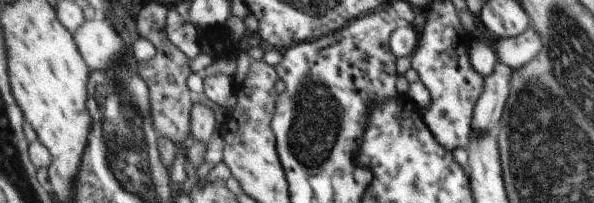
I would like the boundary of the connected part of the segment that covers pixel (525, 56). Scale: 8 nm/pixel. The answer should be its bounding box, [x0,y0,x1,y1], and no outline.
[492,27,543,71]

